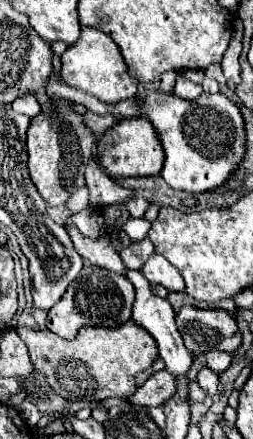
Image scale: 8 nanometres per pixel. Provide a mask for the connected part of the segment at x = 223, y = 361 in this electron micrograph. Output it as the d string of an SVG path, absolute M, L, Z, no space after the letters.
M218 350L206 352L204 356L206 356L206 366L208 366L210 370L218 372L218 374L224 372L224 370L230 366L230 362L232 362L232 356L230 356L230 354L226 354L226 352L218 352Z

